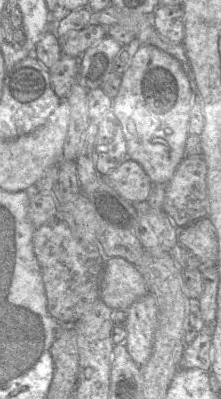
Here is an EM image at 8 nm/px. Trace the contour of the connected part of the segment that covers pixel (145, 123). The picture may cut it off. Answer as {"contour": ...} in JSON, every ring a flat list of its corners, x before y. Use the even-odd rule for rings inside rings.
{"contour":[[140,45,113,98,114,114,126,140,128,158,138,162,152,184,166,185,186,157,190,111,195,92,182,63,154,45]]}

